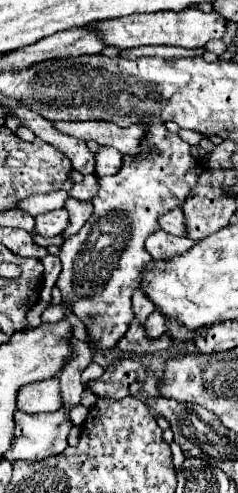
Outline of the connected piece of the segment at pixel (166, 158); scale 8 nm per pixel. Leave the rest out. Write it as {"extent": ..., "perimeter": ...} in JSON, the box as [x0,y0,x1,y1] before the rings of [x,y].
{"extent":[56,123,204,351],"perimeter":[[[154,123],[148,125],[148,135],[142,141],[142,155],[124,157],[124,165],[114,177],[98,177],[98,193],[92,197],[94,215],[88,225],[80,229],[78,235],[70,237],[60,247],[62,273],[56,281],[56,287],[62,293],[62,301],[72,309],[72,313],[86,325],[86,331],[94,343],[96,351],[110,351],[116,343],[126,335],[134,313],[130,307],[130,299],[134,289],[140,285],[142,267],[152,261],[150,253],[144,249],[144,241],[148,235],[158,231],[158,217],[176,209],[184,203],[190,189],[196,185],[198,175],[204,171],[204,163],[198,163],[190,157],[190,145],[182,141],[176,133],[170,133],[164,125]]]}

